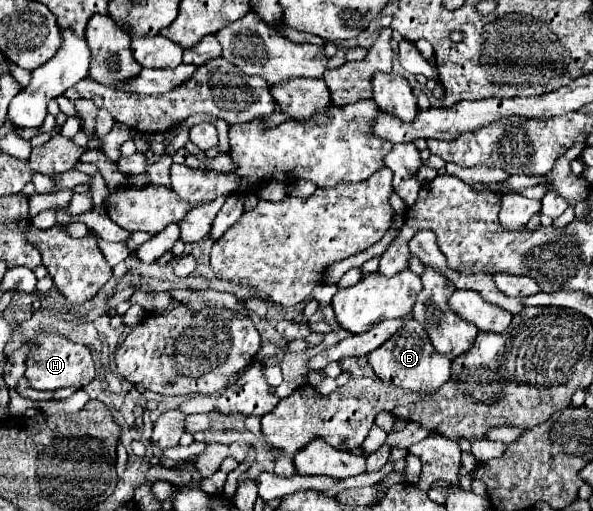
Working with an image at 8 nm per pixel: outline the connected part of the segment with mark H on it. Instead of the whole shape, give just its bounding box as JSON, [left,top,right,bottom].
[25,332,97,390]

